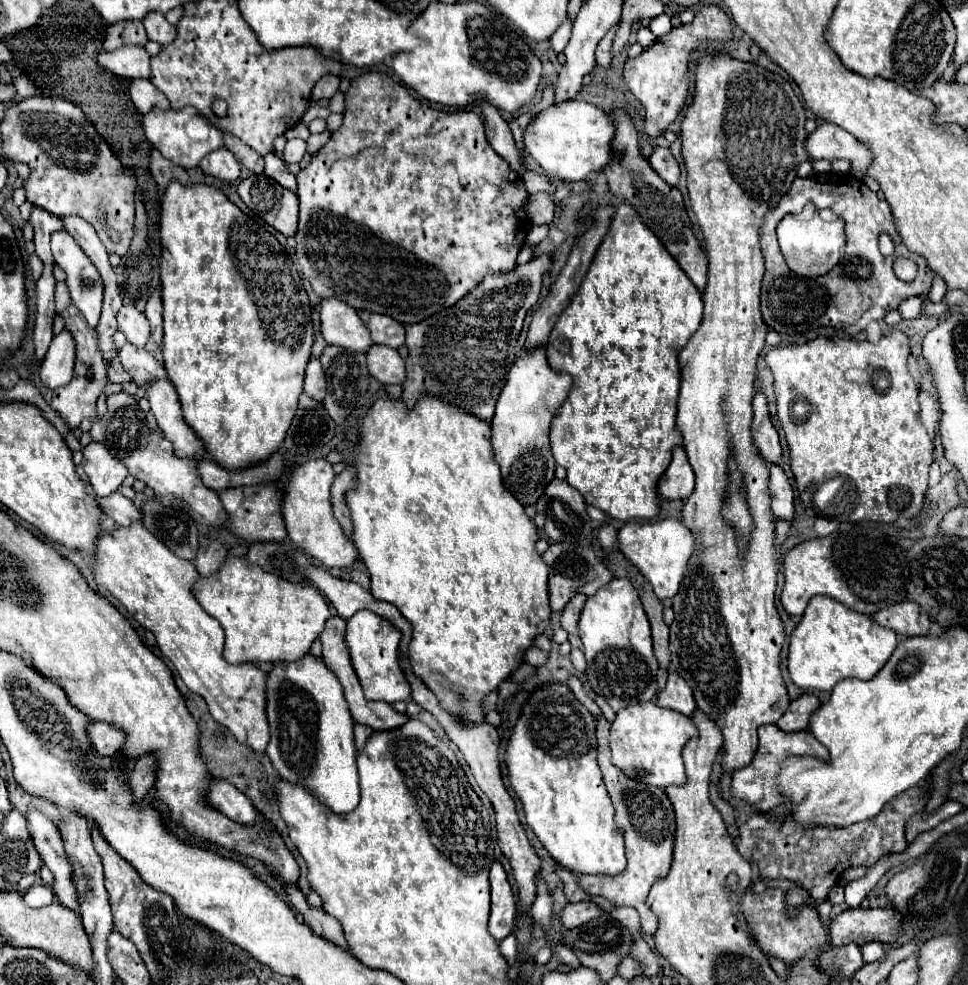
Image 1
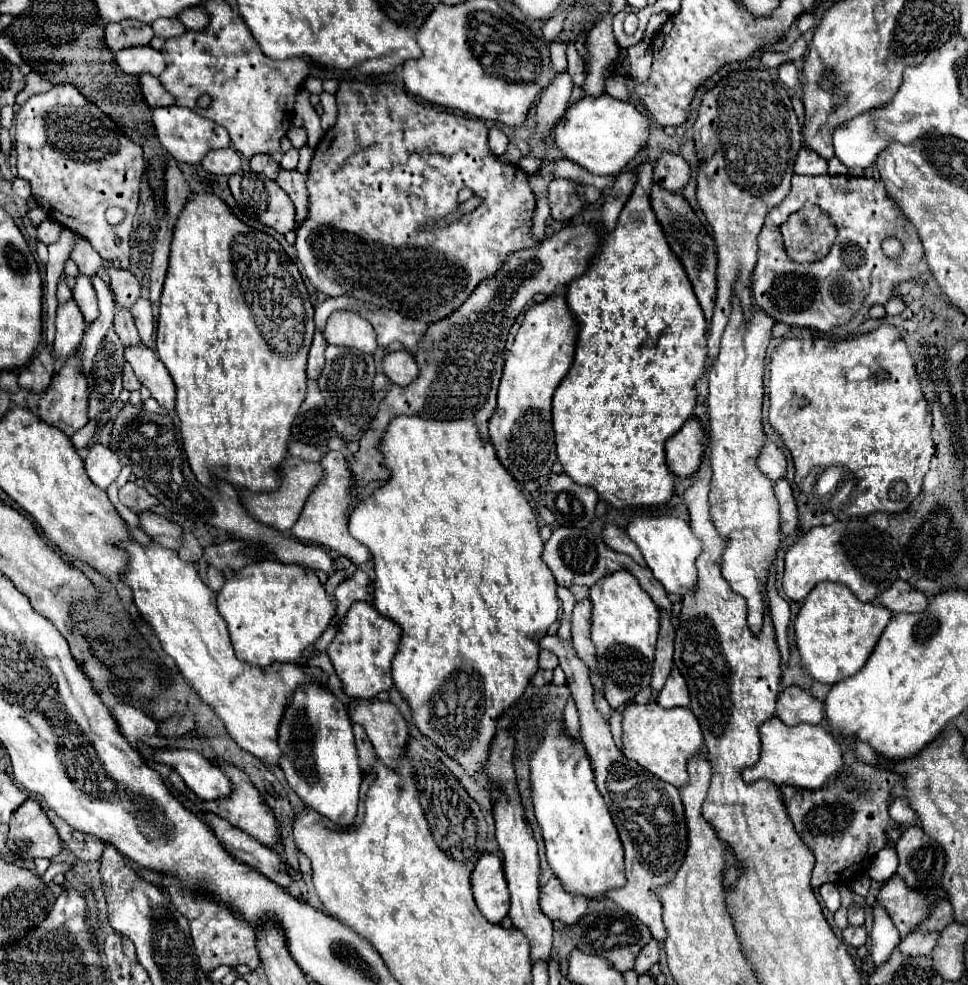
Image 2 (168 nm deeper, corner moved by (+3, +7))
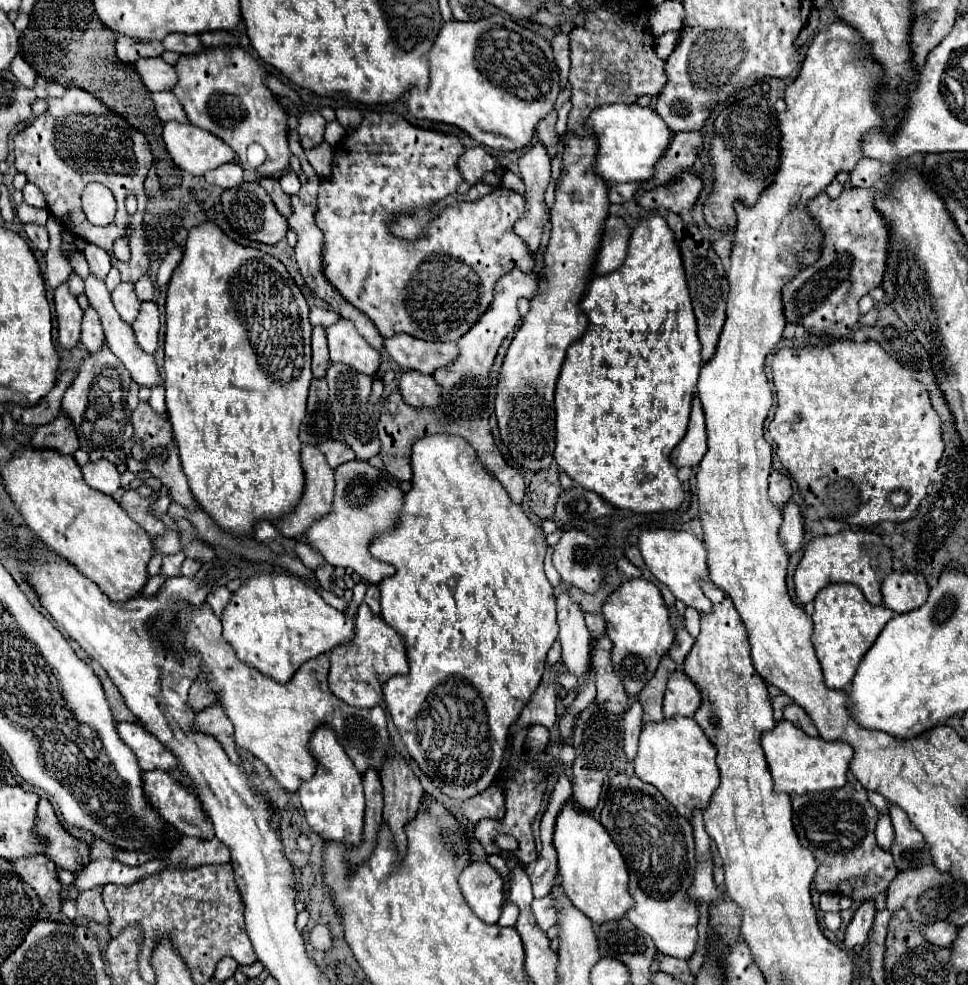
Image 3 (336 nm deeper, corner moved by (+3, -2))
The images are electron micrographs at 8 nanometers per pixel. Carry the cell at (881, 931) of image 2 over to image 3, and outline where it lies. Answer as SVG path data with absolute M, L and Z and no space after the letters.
M879 813L879 821L877 821L875 833L877 833L877 843L889 851L895 833L893 833L893 827L891 827L891 821L889 821L887 813Z

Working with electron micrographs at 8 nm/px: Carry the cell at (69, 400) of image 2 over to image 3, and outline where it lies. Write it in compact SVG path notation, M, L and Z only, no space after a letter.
M59 413L59 417L53 423L43 425L35 431L31 439L31 447L51 449L61 455L67 455L67 453L73 455L79 449L79 443L77 443L75 427L71 427L71 419L63 419L63 415Z

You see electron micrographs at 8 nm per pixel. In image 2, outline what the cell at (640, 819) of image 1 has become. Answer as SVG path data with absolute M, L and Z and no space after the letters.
M545 636L539 642L541 650L551 650L557 654L559 664L567 676L567 686L571 696L575 698L579 720L581 720L581 740L587 748L587 754L595 768L595 780L597 788L603 794L613 822L619 830L619 838L625 848L625 874L627 884L623 888L615 888L607 892L607 898L611 898L615 904L619 904L623 910L645 922L645 926L651 930L653 938L663 942L665 938L665 926L661 920L661 902L655 898L655 888L671 882L675 876L675 870L679 870L685 848L687 848L687 826L683 816L683 804L679 798L679 790L657 776L649 774L635 762L627 760L619 748L615 746L611 738L611 730L603 714L595 706L595 690L589 682L587 666L579 662L575 650L571 644L563 644L559 636Z

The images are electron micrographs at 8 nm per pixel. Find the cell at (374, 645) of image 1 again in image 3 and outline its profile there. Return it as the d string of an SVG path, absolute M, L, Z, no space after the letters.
M367 603L359 605L355 619L355 639L349 645L341 645L331 651L329 689L333 695L355 707L375 707L383 703L381 685L393 675L407 675L407 653L401 635L395 633L381 617L373 615Z

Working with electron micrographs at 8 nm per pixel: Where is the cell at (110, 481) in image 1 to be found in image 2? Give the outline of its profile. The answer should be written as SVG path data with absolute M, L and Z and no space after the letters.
M93 444L93 446L89 446L89 454L85 458L85 470L95 486L99 486L101 490L107 490L107 486L121 472L121 460L107 446Z

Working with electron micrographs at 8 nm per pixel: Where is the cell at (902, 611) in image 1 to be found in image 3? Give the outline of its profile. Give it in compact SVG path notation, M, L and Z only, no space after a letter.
M891 571L883 579L883 603L895 613L919 609L929 595L929 585L923 575L911 571Z

